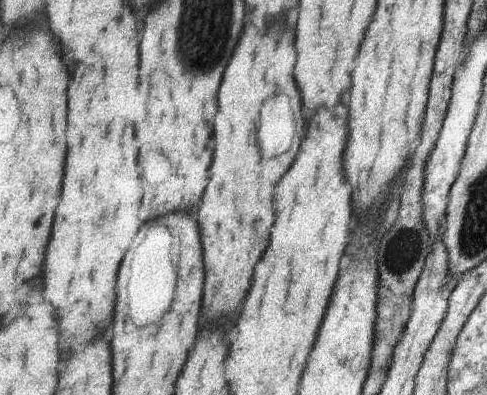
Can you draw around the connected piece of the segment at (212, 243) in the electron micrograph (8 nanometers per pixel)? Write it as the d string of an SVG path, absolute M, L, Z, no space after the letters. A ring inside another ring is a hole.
M250 22L240 38L238 50L226 70L220 94L220 112L214 122L216 150L214 166L210 168L210 186L204 194L204 204L198 212L202 222L202 242L206 242L206 320L232 320L236 306L250 290L254 266L260 262L264 250L270 244L270 228L276 220L274 190L282 176L294 164L306 130L306 110L302 106L302 94L294 78L298 64L296 30L280 26L282 48L276 38L262 34L254 22ZM284 92L292 98L296 112L298 134L288 154L278 158L262 158L258 146L258 122L260 108L268 96Z

